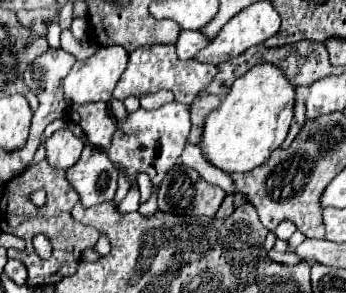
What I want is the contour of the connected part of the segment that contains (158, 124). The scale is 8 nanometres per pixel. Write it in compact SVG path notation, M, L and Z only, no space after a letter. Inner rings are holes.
M171 101L153 111L139 109L135 113L129 113L127 119L117 121L111 147L107 149L107 157L117 165L117 169L125 171L131 185L137 185L139 173L147 173L153 185L159 187L165 175L177 165L177 159L181 157L183 147L187 143L189 129L189 107L185 107L183 103Z

